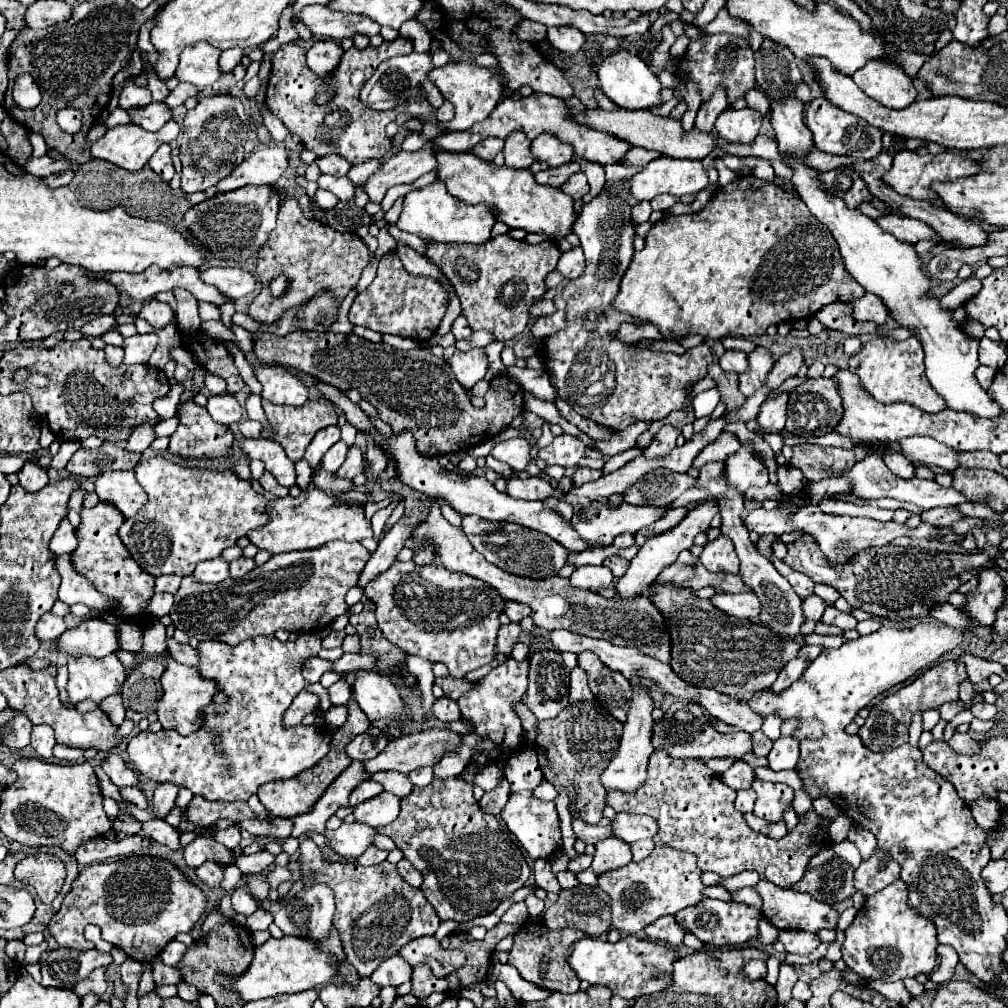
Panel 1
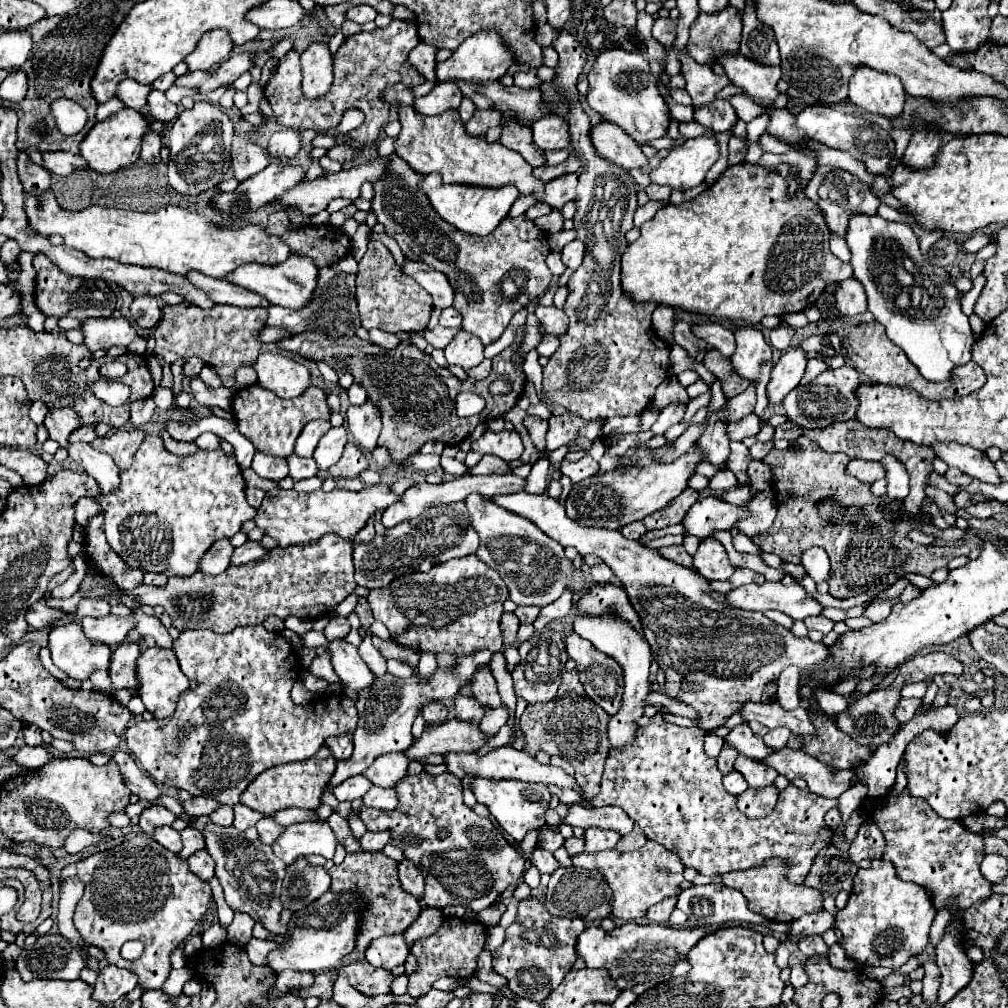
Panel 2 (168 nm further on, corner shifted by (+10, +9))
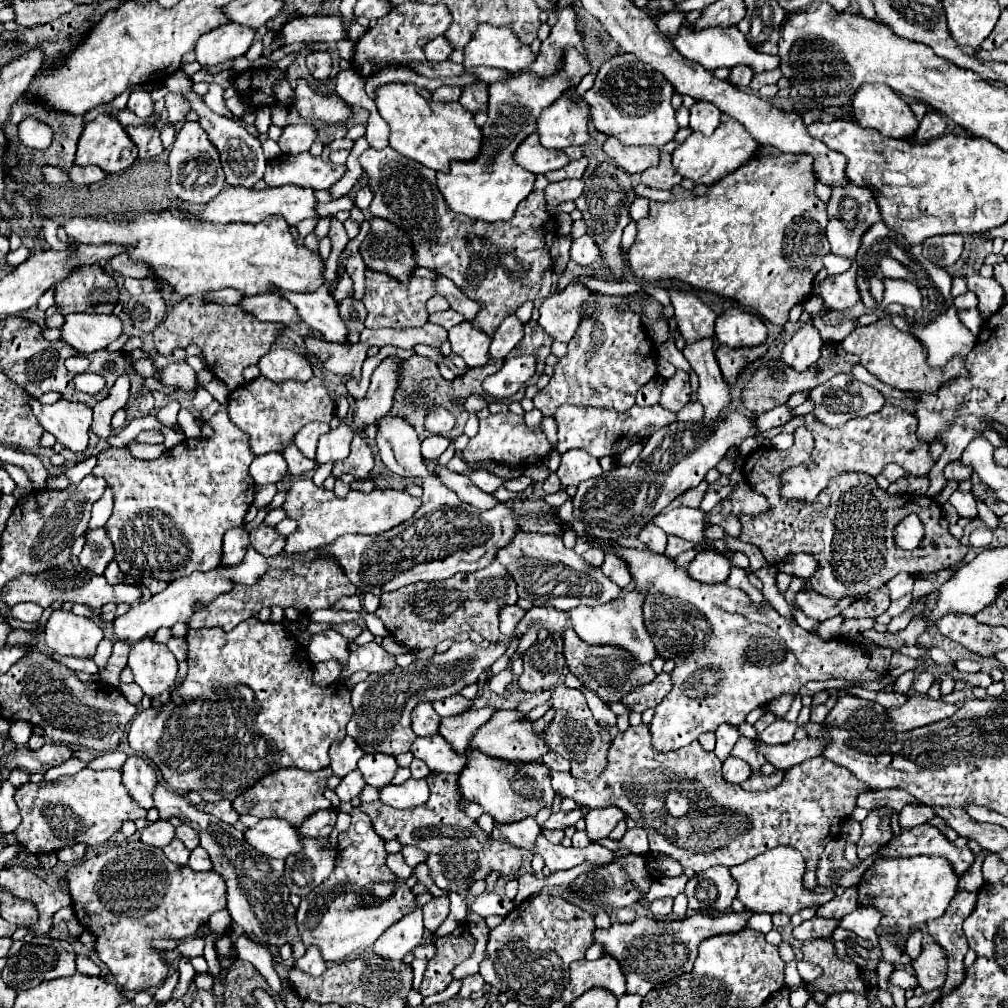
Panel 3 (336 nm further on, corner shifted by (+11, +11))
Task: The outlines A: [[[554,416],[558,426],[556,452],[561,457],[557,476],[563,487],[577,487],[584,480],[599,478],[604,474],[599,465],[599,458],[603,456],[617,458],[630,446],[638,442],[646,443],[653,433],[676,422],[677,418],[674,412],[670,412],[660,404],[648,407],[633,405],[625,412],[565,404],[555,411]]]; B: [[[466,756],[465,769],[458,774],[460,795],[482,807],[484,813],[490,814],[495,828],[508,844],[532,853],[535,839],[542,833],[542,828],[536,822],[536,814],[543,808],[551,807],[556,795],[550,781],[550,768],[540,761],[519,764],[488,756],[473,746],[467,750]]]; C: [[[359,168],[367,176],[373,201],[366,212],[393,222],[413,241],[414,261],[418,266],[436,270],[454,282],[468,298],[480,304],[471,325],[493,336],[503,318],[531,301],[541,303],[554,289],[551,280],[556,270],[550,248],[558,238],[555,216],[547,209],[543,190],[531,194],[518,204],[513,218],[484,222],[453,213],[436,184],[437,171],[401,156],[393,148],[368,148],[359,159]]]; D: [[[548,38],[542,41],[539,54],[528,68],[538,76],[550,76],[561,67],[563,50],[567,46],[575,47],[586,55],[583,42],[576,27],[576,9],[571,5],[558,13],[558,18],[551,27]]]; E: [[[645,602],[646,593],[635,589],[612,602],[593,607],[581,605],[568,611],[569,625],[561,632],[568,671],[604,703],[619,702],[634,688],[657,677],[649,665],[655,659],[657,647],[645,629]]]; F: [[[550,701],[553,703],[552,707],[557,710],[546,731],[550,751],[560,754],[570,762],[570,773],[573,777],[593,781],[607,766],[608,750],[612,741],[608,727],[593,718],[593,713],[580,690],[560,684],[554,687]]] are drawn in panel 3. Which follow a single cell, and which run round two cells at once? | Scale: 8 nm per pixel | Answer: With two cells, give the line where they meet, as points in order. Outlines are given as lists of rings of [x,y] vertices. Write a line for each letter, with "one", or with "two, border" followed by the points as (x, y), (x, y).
A: two, border (560, 455), (566, 450), (575, 448), (582, 449), (598, 458)
B: two, border (535, 815), (527, 816), (518, 821), (510, 821), (506, 824), (494, 822)
C: one
D: one
E: two, border (569, 623), (572, 629), (588, 643), (619, 645), (626, 649), (640, 663), (648, 664)
F: one

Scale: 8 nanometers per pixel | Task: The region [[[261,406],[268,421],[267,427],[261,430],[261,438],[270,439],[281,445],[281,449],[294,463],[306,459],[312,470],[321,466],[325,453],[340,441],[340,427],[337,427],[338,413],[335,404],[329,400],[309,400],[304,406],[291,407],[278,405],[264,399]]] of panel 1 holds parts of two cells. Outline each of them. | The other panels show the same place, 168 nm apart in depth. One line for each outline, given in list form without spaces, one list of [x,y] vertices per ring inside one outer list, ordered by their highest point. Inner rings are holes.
[[[266,399],[261,404],[269,425],[262,428],[261,438],[270,439],[280,444],[286,456],[294,463],[303,460],[307,446],[312,442],[318,431],[321,431],[324,427],[336,426],[338,423],[338,413],[336,413],[335,404],[325,399],[309,400],[306,401],[304,406],[299,407],[291,407],[285,404],[278,405]]]
[[[337,426],[324,427],[324,429],[316,433],[312,442],[307,446],[303,458],[308,461],[312,470],[321,466],[325,453],[332,445],[341,440],[340,436],[340,427]]]

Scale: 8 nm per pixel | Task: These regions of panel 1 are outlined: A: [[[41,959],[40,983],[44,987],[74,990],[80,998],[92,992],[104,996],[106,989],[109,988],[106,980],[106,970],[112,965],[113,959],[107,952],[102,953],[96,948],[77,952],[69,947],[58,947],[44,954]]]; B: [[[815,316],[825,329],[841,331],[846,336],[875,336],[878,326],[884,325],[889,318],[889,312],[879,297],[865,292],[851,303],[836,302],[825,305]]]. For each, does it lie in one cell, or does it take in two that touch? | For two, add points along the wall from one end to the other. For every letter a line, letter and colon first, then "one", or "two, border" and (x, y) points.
A: two, border (107, 967), (99, 966), (94, 968), (73, 989)
B: two, border (851, 303), (851, 315), (856, 320), (872, 321), (878, 325)

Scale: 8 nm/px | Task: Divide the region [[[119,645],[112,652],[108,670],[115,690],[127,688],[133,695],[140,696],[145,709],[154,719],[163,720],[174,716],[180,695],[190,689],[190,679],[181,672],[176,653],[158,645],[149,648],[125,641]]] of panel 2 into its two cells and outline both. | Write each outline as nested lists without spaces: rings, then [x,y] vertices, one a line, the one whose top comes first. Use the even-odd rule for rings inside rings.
[[[125,641],[119,645],[111,655],[108,670],[111,683],[115,690],[127,688],[133,695],[136,695],[139,690],[137,663],[144,646],[140,643],[128,643]]]
[[[158,645],[152,648],[144,647],[138,657],[137,674],[139,681],[137,695],[142,698],[145,709],[158,720],[174,716],[180,695],[190,689],[190,679],[181,672],[176,653],[172,649],[161,648]]]

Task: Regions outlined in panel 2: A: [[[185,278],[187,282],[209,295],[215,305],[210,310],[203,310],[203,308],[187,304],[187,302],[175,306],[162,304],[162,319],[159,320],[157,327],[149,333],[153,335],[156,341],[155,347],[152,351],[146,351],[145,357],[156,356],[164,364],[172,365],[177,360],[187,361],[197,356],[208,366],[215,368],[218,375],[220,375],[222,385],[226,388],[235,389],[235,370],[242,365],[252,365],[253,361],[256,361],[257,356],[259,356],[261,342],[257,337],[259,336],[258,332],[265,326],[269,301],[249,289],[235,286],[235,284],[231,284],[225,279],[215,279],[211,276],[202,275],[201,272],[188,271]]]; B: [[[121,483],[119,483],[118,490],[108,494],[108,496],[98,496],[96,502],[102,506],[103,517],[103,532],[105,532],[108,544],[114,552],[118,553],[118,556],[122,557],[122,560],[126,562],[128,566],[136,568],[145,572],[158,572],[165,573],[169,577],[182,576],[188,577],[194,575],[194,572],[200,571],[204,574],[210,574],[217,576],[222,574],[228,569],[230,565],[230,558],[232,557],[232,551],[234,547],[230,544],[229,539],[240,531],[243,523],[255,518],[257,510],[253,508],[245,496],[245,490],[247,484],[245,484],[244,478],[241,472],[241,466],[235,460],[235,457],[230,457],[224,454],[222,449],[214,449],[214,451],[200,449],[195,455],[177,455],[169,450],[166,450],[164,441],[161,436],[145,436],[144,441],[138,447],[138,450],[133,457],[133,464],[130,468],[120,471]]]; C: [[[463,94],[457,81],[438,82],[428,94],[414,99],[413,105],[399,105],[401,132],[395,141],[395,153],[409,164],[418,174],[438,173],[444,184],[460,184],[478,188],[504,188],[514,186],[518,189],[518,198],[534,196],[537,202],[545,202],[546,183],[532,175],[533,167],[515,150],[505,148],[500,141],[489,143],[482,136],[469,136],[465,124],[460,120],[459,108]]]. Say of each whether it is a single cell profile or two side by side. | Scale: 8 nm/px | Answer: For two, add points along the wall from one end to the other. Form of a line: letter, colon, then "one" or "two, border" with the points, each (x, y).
A: two, border (215, 305), (233, 304), (244, 307), (266, 307)
B: two, border (228, 539), (225, 537), (219, 538), (201, 556), (196, 566), (197, 570)
C: two, border (413, 105), (418, 112), (426, 115), (438, 115), (447, 109), (456, 110)

